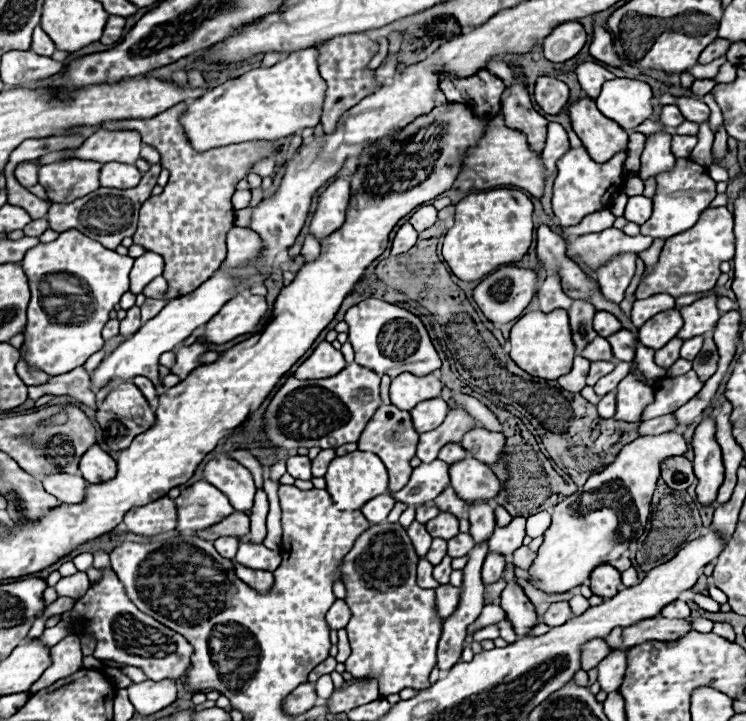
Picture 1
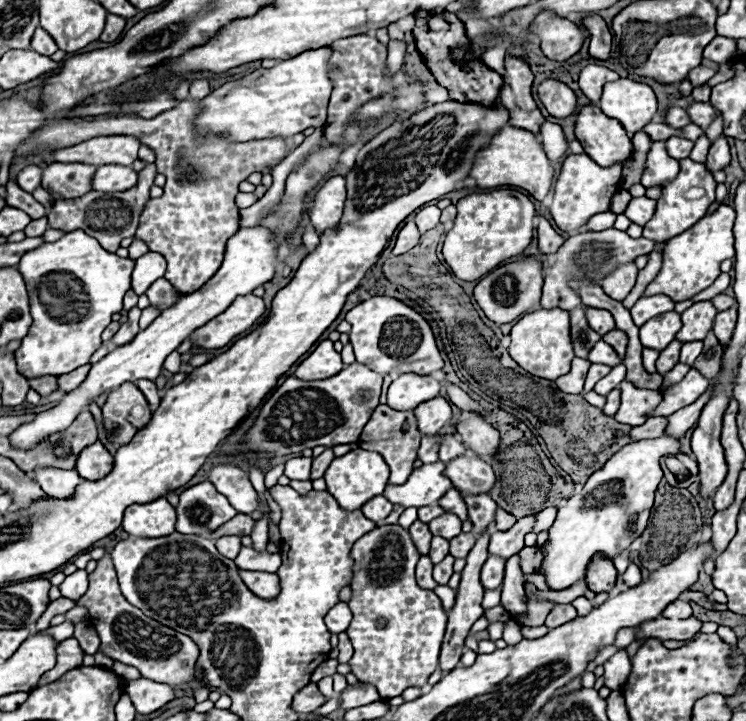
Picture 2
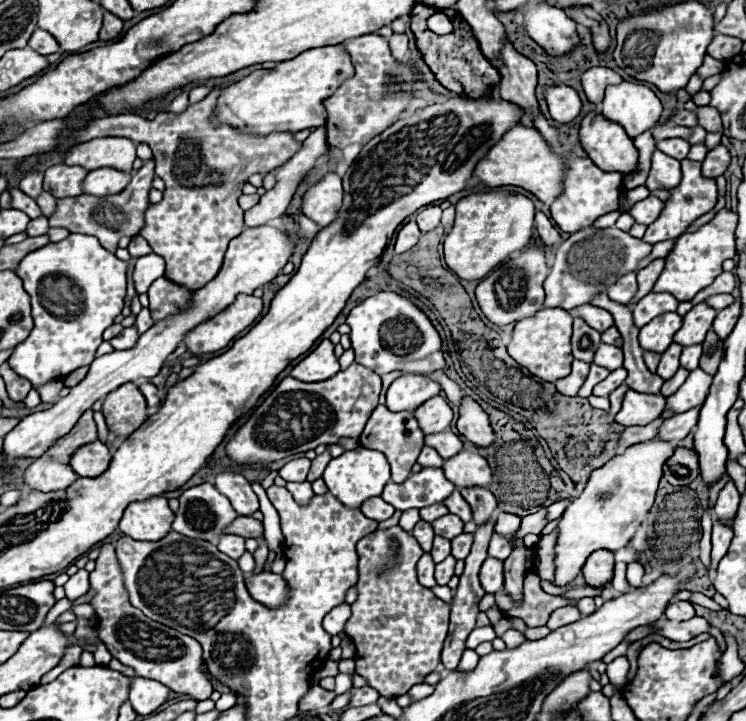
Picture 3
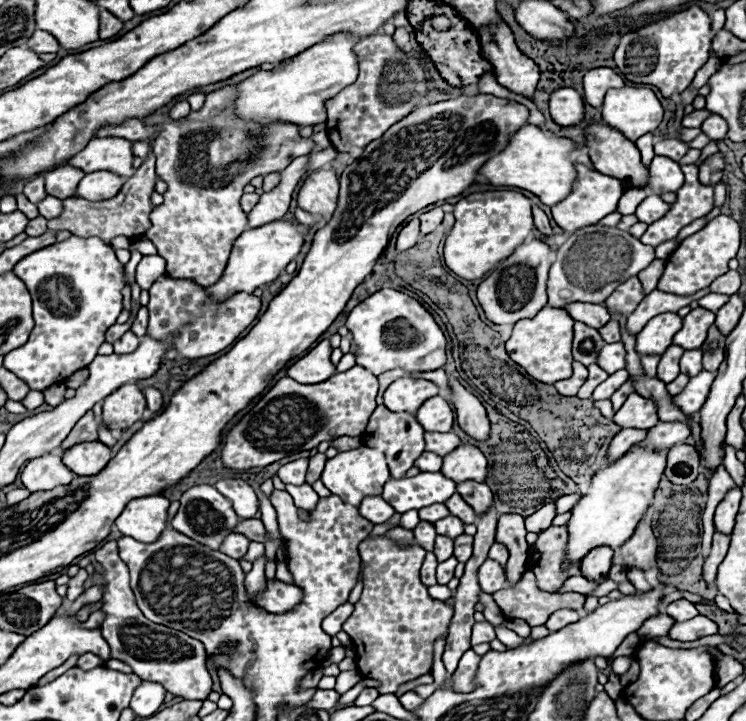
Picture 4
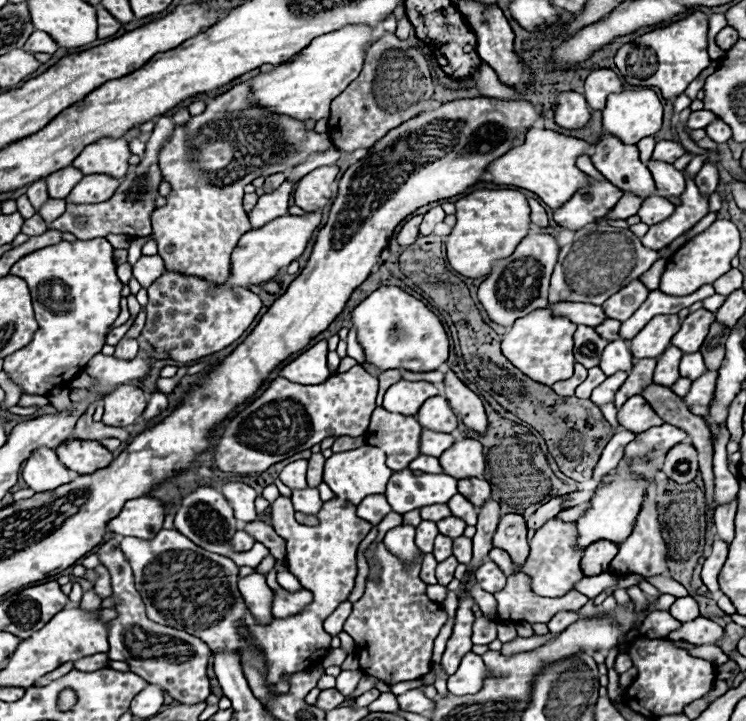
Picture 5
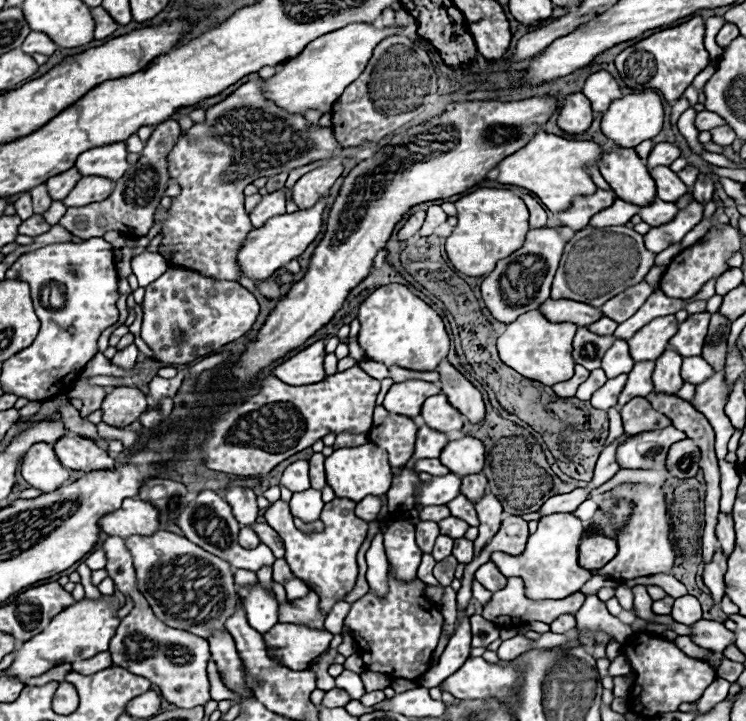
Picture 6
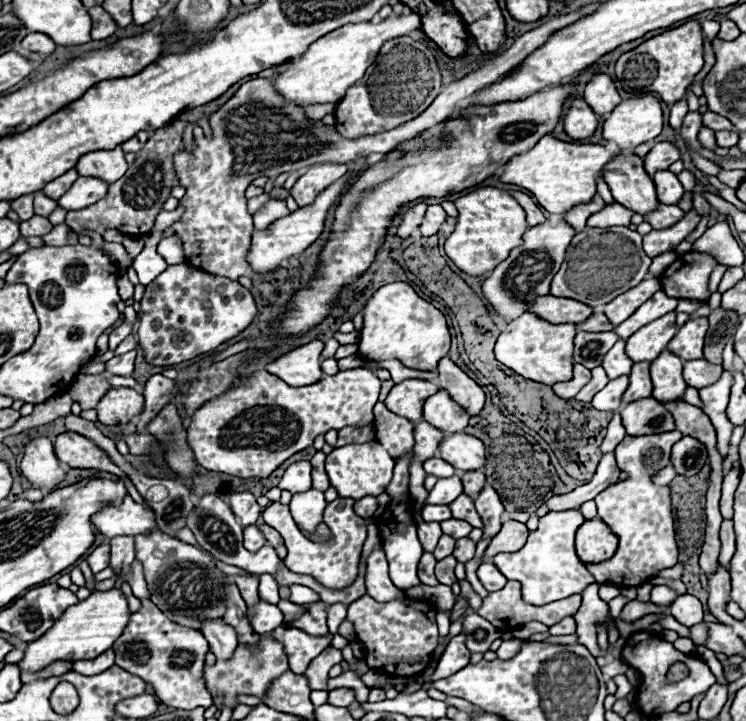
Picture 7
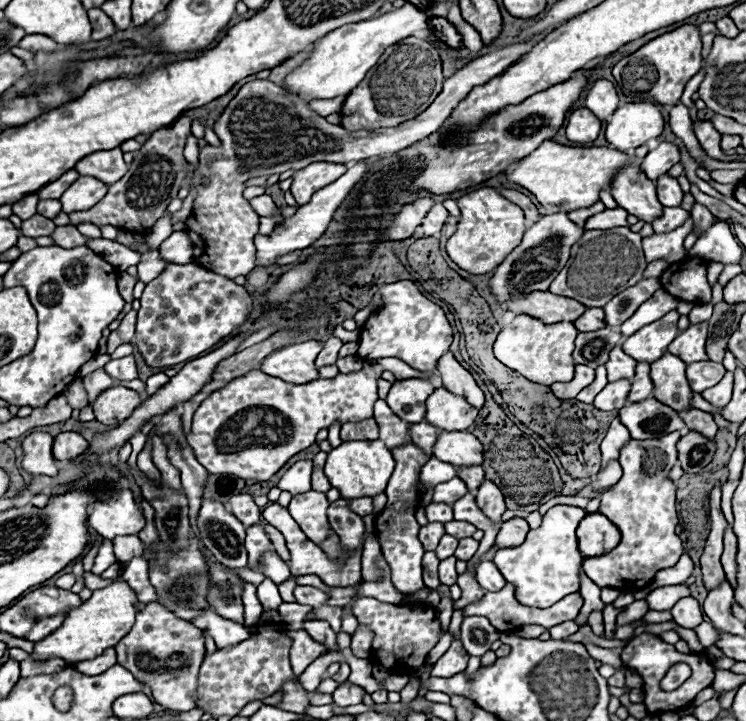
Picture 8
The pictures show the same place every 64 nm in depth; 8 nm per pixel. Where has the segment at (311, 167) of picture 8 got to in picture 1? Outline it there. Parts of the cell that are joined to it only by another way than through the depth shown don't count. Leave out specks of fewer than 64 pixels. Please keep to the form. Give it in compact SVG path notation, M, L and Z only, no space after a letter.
M336 178L330 186L320 194L316 212L310 222L310 234L318 236L318 240L336 232L346 218L346 208L350 200L350 182L344 178Z

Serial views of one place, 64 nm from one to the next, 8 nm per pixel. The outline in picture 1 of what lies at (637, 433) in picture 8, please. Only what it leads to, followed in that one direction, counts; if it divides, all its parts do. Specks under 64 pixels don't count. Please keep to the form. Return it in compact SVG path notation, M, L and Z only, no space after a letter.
M626 376L618 384L618 396L616 396L618 408L616 408L616 420L622 422L642 422L642 412L648 404L654 402L654 390L638 380L634 376Z

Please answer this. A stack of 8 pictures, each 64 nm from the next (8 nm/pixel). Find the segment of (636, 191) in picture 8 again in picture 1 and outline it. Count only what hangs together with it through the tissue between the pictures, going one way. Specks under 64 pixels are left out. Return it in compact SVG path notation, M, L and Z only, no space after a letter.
M578 98L568 108L572 128L588 150L590 158L604 164L614 154L628 150L628 134L614 122L608 120L590 98Z

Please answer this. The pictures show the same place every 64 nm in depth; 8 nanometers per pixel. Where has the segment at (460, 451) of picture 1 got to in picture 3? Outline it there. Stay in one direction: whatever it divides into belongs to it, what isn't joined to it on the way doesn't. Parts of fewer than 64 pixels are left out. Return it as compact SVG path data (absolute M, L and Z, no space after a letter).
M454 432L428 434L428 436L426 436L426 446L434 448L434 450L444 458L444 460L450 458L450 456L454 456L454 454L458 454L458 452L464 448L462 440L460 440Z

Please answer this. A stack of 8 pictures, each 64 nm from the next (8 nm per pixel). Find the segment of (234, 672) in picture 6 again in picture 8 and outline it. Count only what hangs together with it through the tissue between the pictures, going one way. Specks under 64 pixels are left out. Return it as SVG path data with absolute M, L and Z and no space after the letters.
M204 610L204 612L202 612L200 616L196 616L192 622L194 622L198 628L208 630L218 648L226 648L226 646L230 646L230 644L238 644L238 640L244 640L246 636L250 636L250 630L248 630L244 624L226 620L226 618L218 616L218 614L212 612L212 610L210 610L210 612Z

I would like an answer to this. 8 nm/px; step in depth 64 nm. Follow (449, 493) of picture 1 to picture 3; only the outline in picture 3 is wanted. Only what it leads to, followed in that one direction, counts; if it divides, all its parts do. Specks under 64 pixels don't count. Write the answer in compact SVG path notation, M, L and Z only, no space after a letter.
M454 490L442 504L450 510L450 514L460 516L462 522L470 522L470 520L472 520L472 510L470 510L470 506L466 504L466 500L462 500L462 496L460 496L458 490Z

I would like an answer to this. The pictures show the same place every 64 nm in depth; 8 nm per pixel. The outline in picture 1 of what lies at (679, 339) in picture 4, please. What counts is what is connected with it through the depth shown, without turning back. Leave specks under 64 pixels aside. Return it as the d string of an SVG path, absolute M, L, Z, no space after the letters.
M708 296L708 298L700 298L690 306L684 306L680 310L682 318L684 318L684 326L678 332L680 340L688 340L694 336L702 336L704 332L712 330L714 324L718 322L718 308L716 308L716 298L718 296Z

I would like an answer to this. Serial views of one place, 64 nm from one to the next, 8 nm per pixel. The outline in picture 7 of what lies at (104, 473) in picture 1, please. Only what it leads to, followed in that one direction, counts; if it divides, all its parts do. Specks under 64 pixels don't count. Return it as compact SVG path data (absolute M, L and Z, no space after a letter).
M64 432L56 436L54 440L54 452L60 462L68 464L70 468L96 468L110 474L116 474L125 480L128 494L139 504L146 505L143 498L130 480L125 478L124 472L112 460L106 456L104 450L100 450L94 442L88 438L76 434L76 432Z

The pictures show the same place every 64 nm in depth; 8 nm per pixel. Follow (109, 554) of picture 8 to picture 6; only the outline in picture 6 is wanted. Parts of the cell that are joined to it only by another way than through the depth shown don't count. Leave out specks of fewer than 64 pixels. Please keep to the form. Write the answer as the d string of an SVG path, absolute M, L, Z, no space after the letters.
M100 548L100 550L92 552L92 554L86 558L86 564L88 564L90 570L102 570L102 568L106 566L106 554L104 554L104 550Z

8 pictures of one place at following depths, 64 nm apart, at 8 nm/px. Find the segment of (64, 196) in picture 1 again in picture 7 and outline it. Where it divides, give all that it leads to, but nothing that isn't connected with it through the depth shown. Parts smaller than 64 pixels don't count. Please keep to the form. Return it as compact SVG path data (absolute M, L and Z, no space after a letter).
M72 168L70 172L58 176L58 180L52 180L50 184L46 184L46 186L42 188L42 192L44 192L46 196L50 196L52 200L58 200L58 198L70 188L70 184L74 184L76 178L78 178L78 172Z

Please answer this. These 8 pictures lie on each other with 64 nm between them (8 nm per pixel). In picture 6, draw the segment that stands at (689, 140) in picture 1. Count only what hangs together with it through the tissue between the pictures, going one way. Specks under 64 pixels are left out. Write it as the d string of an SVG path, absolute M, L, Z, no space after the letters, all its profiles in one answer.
M660 142L660 144L654 144L650 156L646 158L646 164L648 164L648 170L652 170L656 166L670 166L676 158L680 158L680 148L670 142Z

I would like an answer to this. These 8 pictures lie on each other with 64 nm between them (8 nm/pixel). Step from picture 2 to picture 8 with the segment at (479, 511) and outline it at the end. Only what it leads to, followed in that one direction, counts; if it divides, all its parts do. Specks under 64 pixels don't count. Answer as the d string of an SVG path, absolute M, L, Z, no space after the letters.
M482 466L458 468L458 478L466 480L466 486L468 486L470 490L474 490L478 484L482 484L482 480L484 480L484 470L482 470Z

